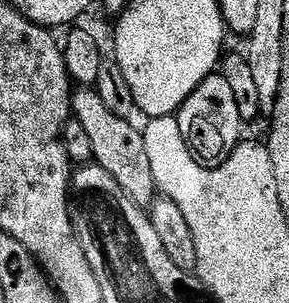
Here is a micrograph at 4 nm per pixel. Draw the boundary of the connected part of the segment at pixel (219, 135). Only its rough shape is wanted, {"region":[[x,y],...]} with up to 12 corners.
{"region":[[209,75],[178,108],[203,165],[238,148],[244,124],[232,85]]}

